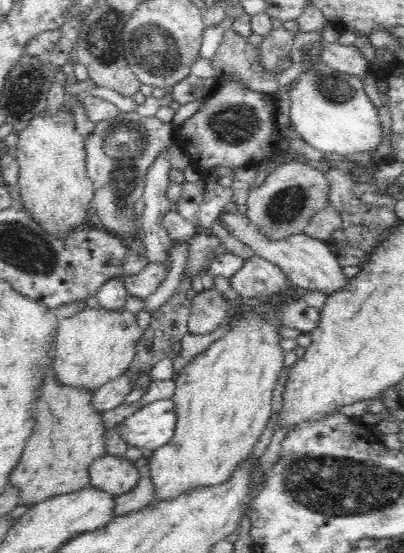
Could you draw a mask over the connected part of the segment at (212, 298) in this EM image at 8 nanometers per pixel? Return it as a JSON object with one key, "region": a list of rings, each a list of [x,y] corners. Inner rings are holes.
{"region":[[[215,288],[198,294],[191,302],[187,332],[192,336],[214,332],[232,314],[226,307],[230,302],[223,298]]]}

